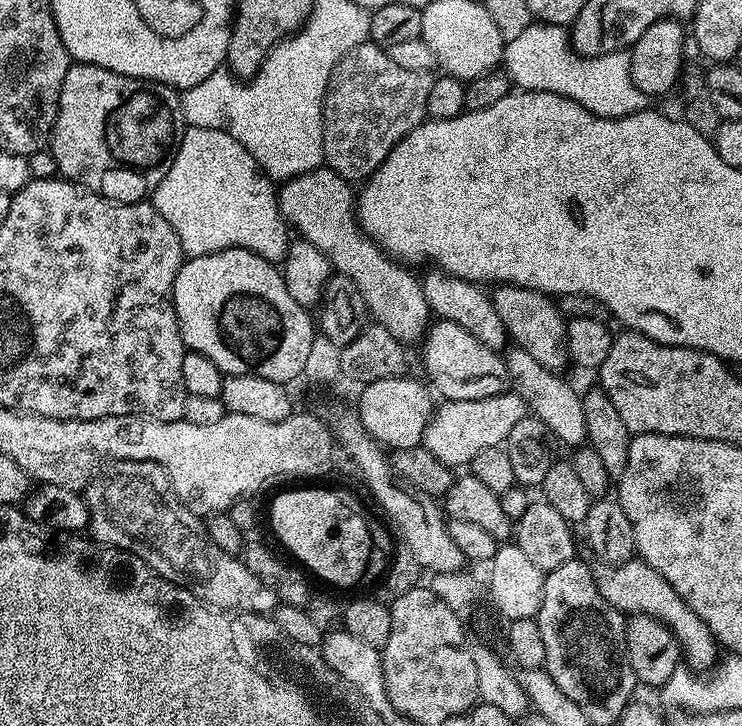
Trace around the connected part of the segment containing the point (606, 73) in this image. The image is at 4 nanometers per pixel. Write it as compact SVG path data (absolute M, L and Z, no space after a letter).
M529 23L504 45L508 79L517 89L565 96L590 110L590 114L602 118L616 120L620 116L645 111L646 98L630 78L630 55L627 51L585 58L574 51L569 29L565 25Z

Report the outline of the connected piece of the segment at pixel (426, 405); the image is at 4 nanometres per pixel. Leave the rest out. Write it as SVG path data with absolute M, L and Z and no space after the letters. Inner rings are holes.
M410 376L378 378L378 382L370 382L359 389L358 411L362 426L366 426L369 434L388 450L417 447L423 441L424 431L432 418L434 403L428 397L429 389L423 383L420 385L418 381L411 380Z

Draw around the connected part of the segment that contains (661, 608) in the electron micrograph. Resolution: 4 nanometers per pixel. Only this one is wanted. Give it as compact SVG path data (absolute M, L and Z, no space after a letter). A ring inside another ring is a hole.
M633 558L622 564L601 567L596 585L602 598L606 598L606 602L610 602L610 606L614 606L620 613L629 617L652 616L667 626L680 643L682 658L687 667L693 670L708 670L717 663L718 645L706 622L702 622L702 618L698 618L698 614L694 614L694 610L686 606L684 599L646 561Z

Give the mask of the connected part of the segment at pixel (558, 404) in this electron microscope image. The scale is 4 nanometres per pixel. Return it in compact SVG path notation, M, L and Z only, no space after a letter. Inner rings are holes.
M518 346L507 349L504 356L504 365L508 367L508 378L511 387L526 401L531 415L537 416L539 420L548 427L557 441L571 446L580 446L588 439L586 432L586 414L582 414L582 396L575 392L563 379L559 372L546 370L526 350Z

